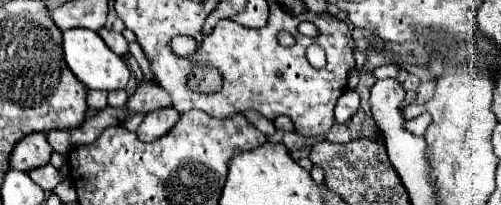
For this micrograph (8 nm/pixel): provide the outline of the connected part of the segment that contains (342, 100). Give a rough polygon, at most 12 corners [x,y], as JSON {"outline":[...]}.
{"outline":[[347,89],[337,101],[336,109],[348,112],[348,120],[360,108],[359,94]]}

